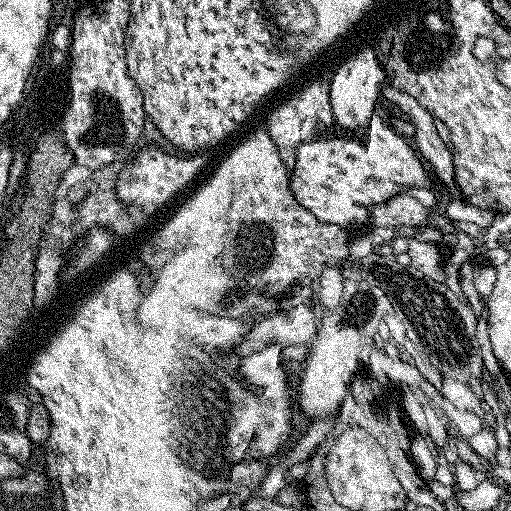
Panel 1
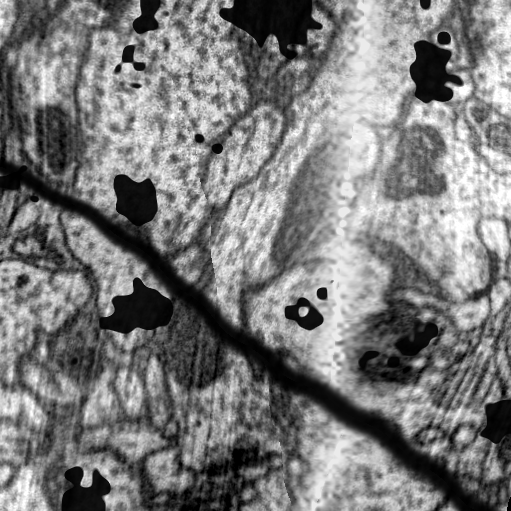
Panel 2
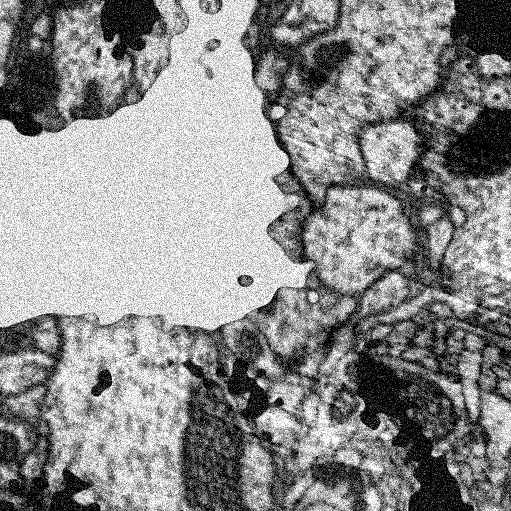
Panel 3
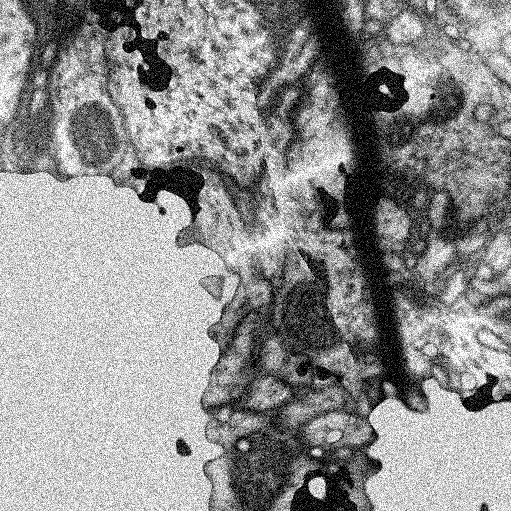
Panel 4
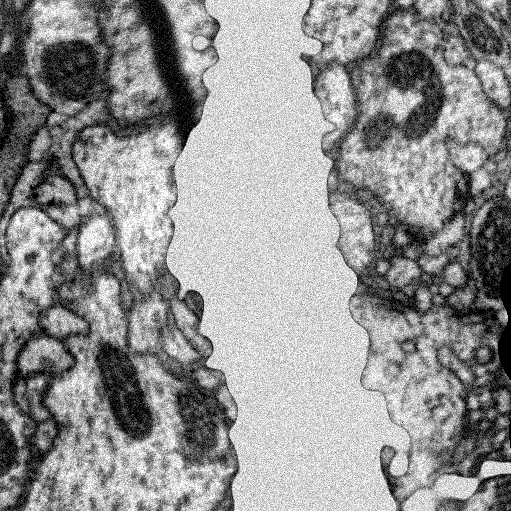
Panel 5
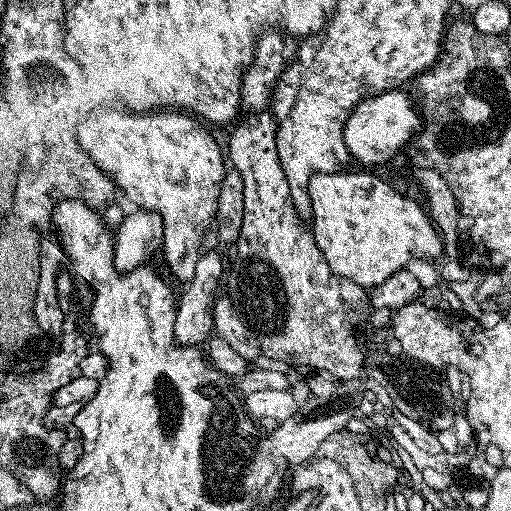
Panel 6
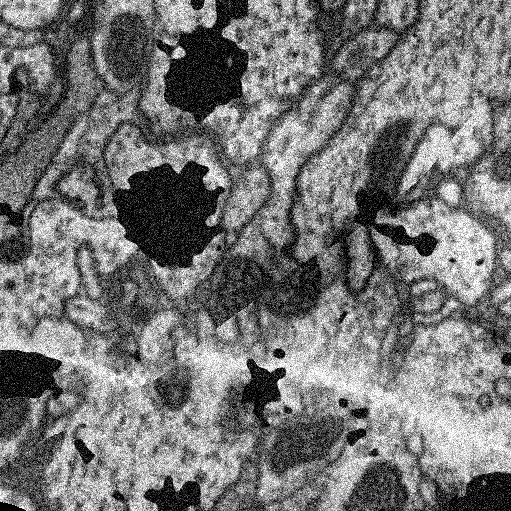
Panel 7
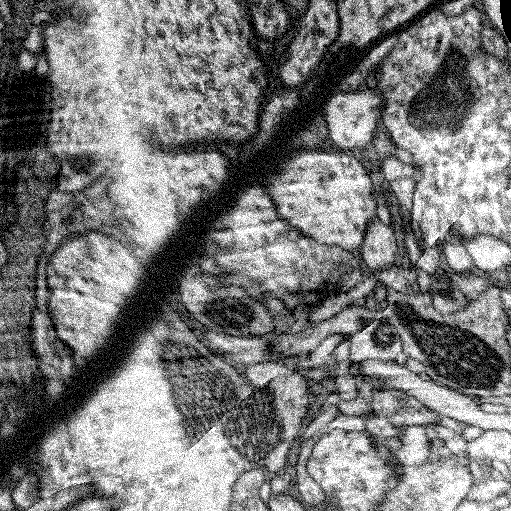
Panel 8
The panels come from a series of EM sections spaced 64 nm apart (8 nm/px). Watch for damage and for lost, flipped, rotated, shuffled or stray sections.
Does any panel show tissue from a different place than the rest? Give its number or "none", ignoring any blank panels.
none

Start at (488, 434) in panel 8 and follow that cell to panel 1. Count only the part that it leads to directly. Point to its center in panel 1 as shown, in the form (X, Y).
(486, 498)

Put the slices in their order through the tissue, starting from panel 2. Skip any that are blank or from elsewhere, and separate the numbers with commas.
2, 7, 5, 4, 6, 1, 3, 8

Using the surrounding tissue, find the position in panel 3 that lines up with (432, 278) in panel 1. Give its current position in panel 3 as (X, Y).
(412, 368)

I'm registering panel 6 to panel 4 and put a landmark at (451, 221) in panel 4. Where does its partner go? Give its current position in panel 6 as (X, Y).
(481, 250)

